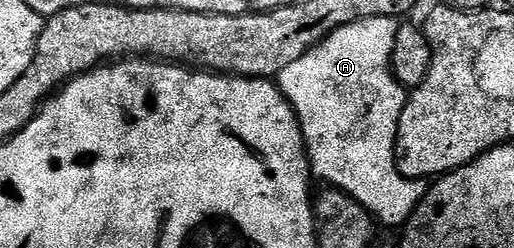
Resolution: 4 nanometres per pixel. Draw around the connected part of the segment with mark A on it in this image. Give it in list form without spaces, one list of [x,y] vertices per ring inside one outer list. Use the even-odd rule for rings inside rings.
[[[372,17],[371,19],[359,19],[355,23],[347,23],[347,27],[339,27],[339,31],[335,31],[330,37],[323,39],[323,43],[319,43],[311,51],[307,51],[307,55],[303,55],[303,59],[295,59],[295,63],[283,67],[283,71],[275,78],[275,81],[280,88],[281,94],[291,103],[291,107],[301,124],[303,139],[305,140],[305,151],[309,154],[312,176],[314,178],[322,177],[326,181],[324,183],[326,186],[341,189],[347,195],[354,197],[367,212],[373,215],[374,222],[381,224],[382,221],[385,225],[404,226],[415,208],[415,196],[413,197],[415,181],[414,178],[405,177],[397,170],[397,128],[407,100],[405,86],[397,80],[393,68],[389,66],[391,51],[395,47],[398,24],[399,21],[396,17]]]

